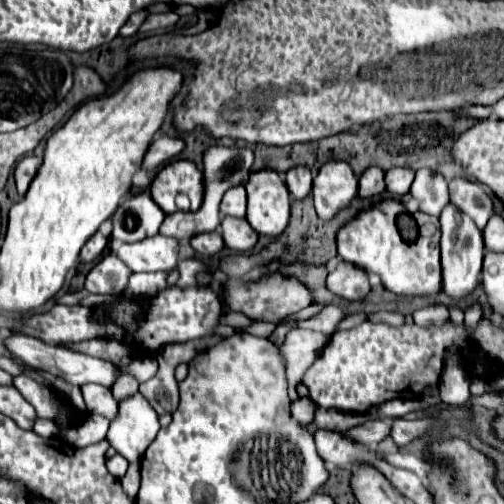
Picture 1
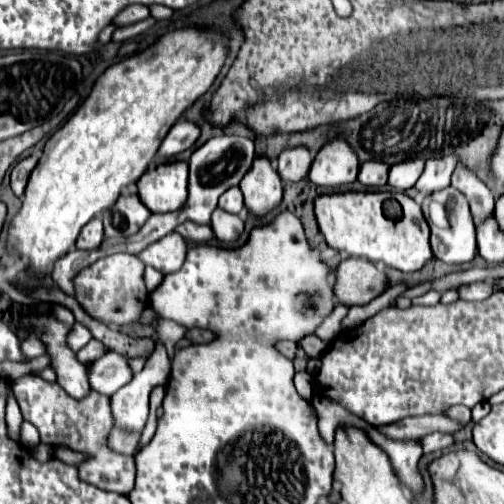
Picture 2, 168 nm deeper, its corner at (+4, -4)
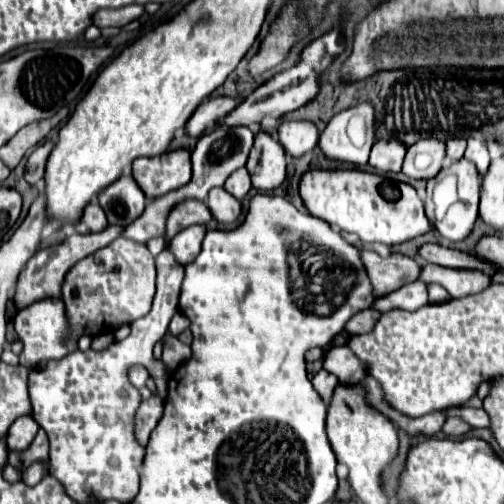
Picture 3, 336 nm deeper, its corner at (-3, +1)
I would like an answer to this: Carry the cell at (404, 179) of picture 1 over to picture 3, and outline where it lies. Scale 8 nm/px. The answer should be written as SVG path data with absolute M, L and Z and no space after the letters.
M422 138L416 146L410 146L404 158L402 172L410 178L432 178L440 172L444 158L444 142Z

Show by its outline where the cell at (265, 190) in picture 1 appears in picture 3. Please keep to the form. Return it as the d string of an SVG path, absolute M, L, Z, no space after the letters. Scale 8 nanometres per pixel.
M258 132L252 154L246 164L252 186L260 192L274 190L286 180L286 154L278 140L266 132Z

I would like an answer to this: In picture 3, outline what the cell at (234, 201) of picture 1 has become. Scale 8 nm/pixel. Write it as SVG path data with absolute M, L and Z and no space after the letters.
M246 168L236 170L224 184L224 190L230 192L236 200L244 200L244 196L250 192L250 174Z

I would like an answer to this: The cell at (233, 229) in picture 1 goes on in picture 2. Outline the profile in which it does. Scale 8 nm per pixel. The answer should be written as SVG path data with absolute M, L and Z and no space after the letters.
M217 207L213 211L211 229L213 229L213 233L215 233L215 237L219 241L225 241L225 243L235 241L243 233L243 227L245 227L245 223L243 223L243 219L239 215L227 213L221 207Z

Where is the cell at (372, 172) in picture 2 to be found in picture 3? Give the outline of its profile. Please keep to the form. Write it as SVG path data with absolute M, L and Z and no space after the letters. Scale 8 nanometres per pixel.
M396 140L376 142L372 146L370 166L376 168L378 172L384 172L384 174L386 172L400 172L404 154L406 154L406 148L400 142L396 142Z

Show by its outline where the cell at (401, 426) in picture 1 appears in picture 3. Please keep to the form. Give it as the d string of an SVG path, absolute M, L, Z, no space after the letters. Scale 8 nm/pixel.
M448 418L446 422L444 422L444 426L442 426L442 432L446 434L446 436L462 436L462 434L466 434L470 430L470 426L466 424L466 422L462 422L460 418Z

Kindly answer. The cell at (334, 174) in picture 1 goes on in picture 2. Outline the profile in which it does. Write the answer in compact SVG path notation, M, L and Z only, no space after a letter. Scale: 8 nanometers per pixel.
M341 137L327 141L313 159L309 179L319 185L341 185L357 179L359 159L355 149Z

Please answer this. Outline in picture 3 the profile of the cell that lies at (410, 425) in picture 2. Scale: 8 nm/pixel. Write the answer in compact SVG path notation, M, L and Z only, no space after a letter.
M470 406L450 408L450 410L446 410L446 418L462 418L472 428L488 428L490 426L488 414L484 410L480 410L480 408L470 408Z

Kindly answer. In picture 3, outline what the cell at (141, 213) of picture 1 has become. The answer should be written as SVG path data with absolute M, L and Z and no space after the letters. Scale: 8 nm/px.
M130 174L120 176L120 180L102 190L98 200L102 210L106 212L108 222L122 228L132 224L146 206L146 196Z

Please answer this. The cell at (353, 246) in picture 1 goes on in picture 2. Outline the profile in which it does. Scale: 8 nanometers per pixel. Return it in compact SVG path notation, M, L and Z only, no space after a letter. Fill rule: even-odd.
M345 191L315 197L315 217L319 231L325 235L329 247L347 251L351 257L363 257L369 261L383 261L403 273L421 269L431 257L429 225L421 215L421 207L403 193L369 193L369 191ZM395 199L401 205L401 217L391 219L385 215L385 201Z

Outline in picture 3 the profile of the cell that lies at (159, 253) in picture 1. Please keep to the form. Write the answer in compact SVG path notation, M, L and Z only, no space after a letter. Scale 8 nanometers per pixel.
M188 226L182 232L178 232L172 240L168 240L168 250L174 254L176 262L180 262L182 266L192 262L200 254L204 234L204 226Z

